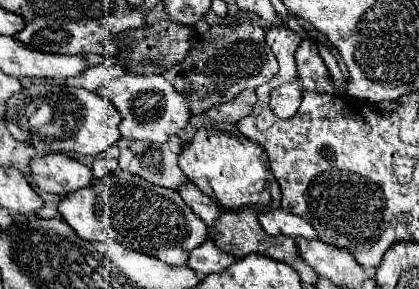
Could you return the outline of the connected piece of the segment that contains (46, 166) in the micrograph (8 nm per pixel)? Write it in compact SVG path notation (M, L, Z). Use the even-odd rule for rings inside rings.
M49 153L31 159L31 177L39 189L55 195L69 195L75 189L89 185L91 169L63 153Z

